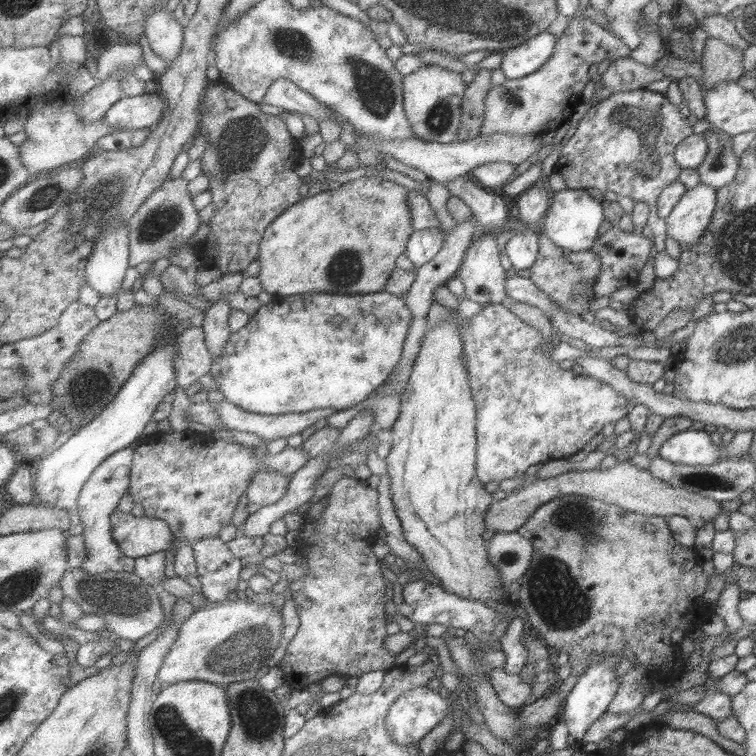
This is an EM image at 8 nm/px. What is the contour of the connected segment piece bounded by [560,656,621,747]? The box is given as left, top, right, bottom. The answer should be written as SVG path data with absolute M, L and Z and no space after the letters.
M606 656L602 662L591 664L576 679L573 688L567 694L564 713L560 718L567 722L567 747L579 743L583 733L609 709L610 702L613 700L614 694L618 692L619 684L621 684L621 679L613 669L613 665L618 662L621 662L618 656Z

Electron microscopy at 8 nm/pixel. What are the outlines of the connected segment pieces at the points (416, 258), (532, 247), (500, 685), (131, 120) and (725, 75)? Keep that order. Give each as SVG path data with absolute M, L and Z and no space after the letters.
M441 229L415 231L411 235L406 253L412 264L418 268L433 261L445 245L446 238Z
M514 231L506 243L506 254L512 267L518 270L530 269L539 258L541 231Z
M502 667L494 668L489 675L493 678L493 686L505 705L521 710L529 703L533 685L525 682L521 674L507 673Z
M147 90L142 95L125 96L117 104L113 104L111 110L105 114L103 121L117 127L129 127L143 129L153 128L163 118L167 103L159 94Z
M707 38L701 54L703 74L698 79L699 86L711 90L719 82L736 82L743 74L743 58L740 48L723 43L715 38Z

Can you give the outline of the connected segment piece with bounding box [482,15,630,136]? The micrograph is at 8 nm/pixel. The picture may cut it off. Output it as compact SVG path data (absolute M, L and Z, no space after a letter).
M584 15L571 16L567 31L558 38L555 53L545 66L529 76L507 79L489 91L482 135L493 136L495 132L509 132L513 136L545 134L565 126L567 116L574 112L573 108L582 104L579 92L585 88L585 82L589 81L589 64L601 62L605 58L615 60L629 54L630 48L605 31L600 24Z

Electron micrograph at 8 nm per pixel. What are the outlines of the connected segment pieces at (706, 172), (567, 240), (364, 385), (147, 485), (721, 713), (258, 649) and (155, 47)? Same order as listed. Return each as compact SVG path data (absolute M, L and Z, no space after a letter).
M707 128L702 135L707 141L707 154L696 171L700 184L717 190L733 181L739 157L733 154L733 142L729 134L723 131L713 133Z
M564 189L557 191L554 194L553 204L549 208L549 212L546 214L546 220L544 222L544 233L549 234L549 238L569 252L579 252L579 250L589 251L591 244L597 238L597 228L599 224L603 222L603 210L601 205L595 198L587 196L583 189Z
M383 292L369 294L297 294L275 296L240 330L234 332L223 353L214 357L210 374L228 402L251 413L281 415L316 409L352 409L383 387L403 358L413 312L406 297Z
M156 430L154 434L143 439L134 452L134 465L131 473L131 486L128 494L133 502L143 507L150 518L166 521L181 544L191 544L203 538L219 537L224 526L231 525L237 504L241 496L248 492L249 484L259 470L294 475L310 462L310 457L302 448L286 447L282 452L271 456L266 454L262 445L251 448L227 440L214 439L211 434L184 430L181 433L164 434Z
M707 677L703 684L707 687L703 699L689 707L693 712L708 716L714 723L731 715L731 701L729 701L731 696L723 693L721 689L715 687L717 680L717 677Z
M242 596L235 600L211 601L201 609L196 609L181 625L179 637L173 643L171 651L167 653L165 663L159 671L159 682L162 687L168 687L183 681L197 680L223 685L243 682L247 678L254 679L257 670L269 666L268 661L274 656L277 648L285 645L286 642L283 639L283 614L281 610L273 608L273 601L257 604L254 603L253 597Z
M165 6L151 7L151 9L147 11L147 27L144 34L153 53L163 58L166 70L169 70L171 65L173 65L173 61L179 57L179 53L181 53L183 49L186 34L185 25L181 25L173 13L165 11Z

